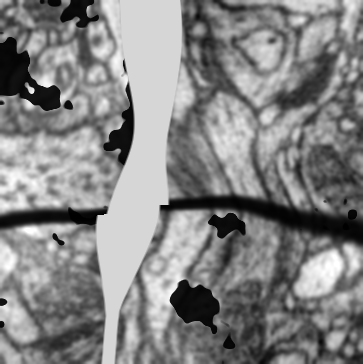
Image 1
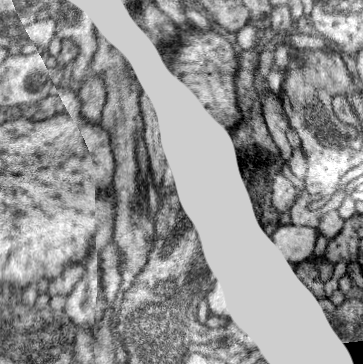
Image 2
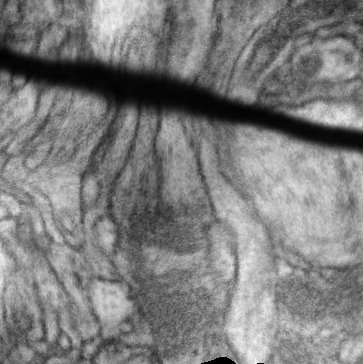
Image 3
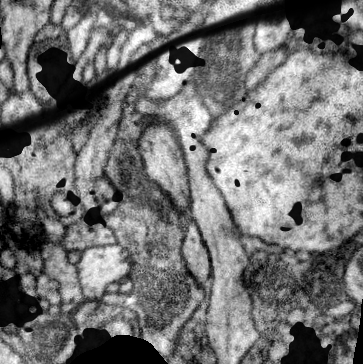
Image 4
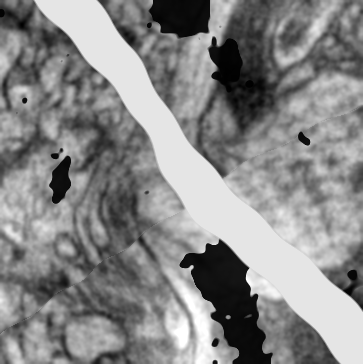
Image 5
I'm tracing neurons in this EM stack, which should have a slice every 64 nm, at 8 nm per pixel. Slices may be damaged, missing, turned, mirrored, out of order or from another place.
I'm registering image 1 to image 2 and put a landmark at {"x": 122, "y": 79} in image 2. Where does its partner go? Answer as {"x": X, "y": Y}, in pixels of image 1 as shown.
{"x": 187, "y": 126}

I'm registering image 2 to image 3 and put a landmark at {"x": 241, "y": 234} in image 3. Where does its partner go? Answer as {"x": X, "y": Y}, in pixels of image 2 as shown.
{"x": 124, "y": 247}

